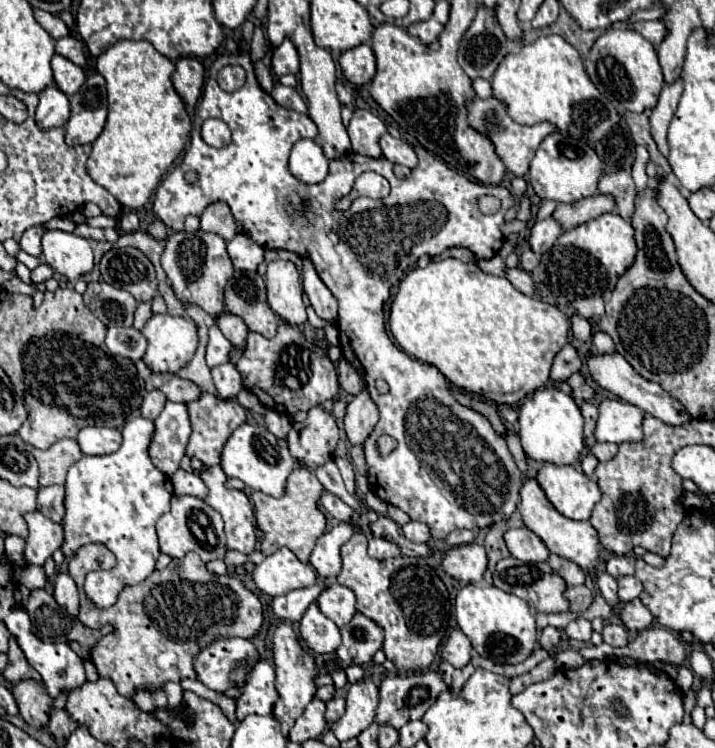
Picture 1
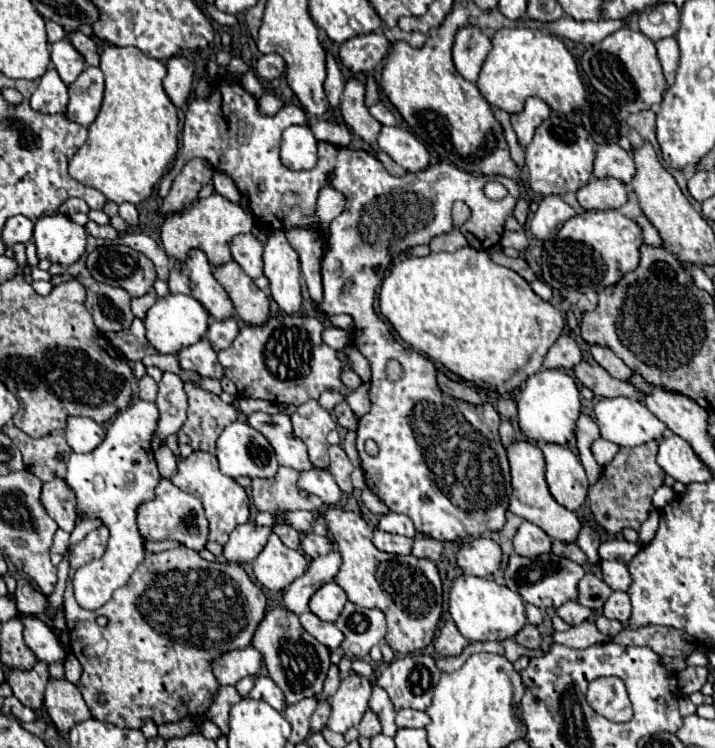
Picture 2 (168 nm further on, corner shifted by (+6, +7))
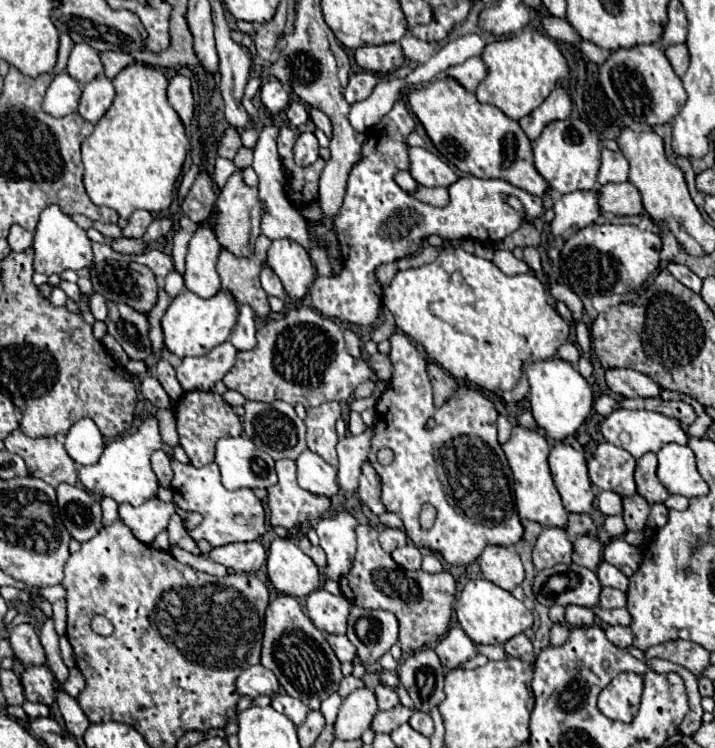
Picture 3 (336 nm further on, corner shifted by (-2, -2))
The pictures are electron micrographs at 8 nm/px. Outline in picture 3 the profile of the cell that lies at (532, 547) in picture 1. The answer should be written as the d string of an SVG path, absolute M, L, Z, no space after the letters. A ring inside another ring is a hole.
M544 529L532 551L534 567L546 569L556 563L572 563L572 543L562 529Z

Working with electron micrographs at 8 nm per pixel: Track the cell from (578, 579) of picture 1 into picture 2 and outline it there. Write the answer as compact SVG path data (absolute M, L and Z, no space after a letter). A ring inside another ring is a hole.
M556 540L556 542L554 542L554 546L552 546L552 552L554 552L554 554L558 554L558 556L566 556L566 558L570 558L570 560L578 562L578 564L586 564L586 562L588 562L586 554L578 548L578 544L576 544L576 542L564 544L564 542Z

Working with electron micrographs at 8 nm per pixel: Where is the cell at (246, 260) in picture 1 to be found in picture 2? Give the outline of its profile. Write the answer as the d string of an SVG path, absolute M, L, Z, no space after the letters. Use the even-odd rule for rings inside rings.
M238 234L232 240L232 258L250 278L262 276L262 244L252 234Z

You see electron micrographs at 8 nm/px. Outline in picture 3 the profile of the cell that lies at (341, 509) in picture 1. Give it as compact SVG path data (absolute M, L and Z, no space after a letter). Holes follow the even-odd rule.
M304 451L298 461L298 485L306 491L310 491L312 495L320 495L320 497L336 497L340 487L336 481L336 469L332 465L328 465L320 455L312 453L312 451Z

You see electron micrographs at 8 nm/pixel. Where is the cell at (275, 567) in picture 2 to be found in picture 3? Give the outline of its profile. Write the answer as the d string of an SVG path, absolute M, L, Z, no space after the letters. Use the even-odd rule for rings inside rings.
M274 539L268 549L268 577L278 593L308 597L320 585L314 561L292 539Z

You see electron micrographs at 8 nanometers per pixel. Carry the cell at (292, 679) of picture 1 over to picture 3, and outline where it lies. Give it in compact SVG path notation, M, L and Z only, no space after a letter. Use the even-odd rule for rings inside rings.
M278 595L266 609L262 665L274 671L290 697L300 699L310 709L320 709L320 703L336 693L342 679L340 661L326 643L322 631L314 627L310 617L302 611L298 599L290 595Z

